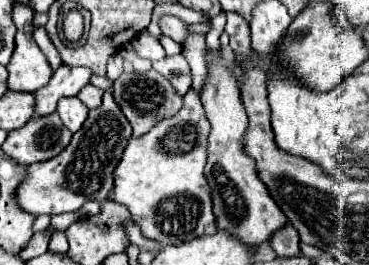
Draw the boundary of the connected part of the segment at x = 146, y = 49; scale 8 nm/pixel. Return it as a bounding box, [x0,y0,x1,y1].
[132,31,166,61]

